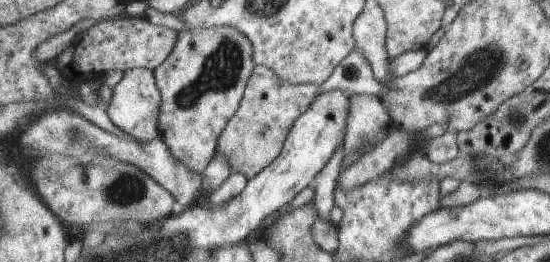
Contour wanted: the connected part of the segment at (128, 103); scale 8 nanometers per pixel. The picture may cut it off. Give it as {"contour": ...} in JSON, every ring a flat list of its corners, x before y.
{"contour":[[136,68,136,70,124,72,124,78,116,86,112,104,106,108,106,112,112,124,116,124,128,136,140,142,154,142,156,138,160,138,160,132,158,132,158,110,160,108,162,108,162,94,156,82,156,72,148,68]]}

